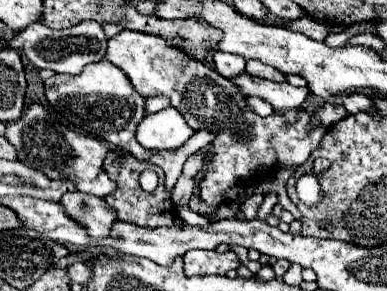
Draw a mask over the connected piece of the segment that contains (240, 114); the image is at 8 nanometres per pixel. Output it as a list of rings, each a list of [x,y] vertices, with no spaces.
[[[123,31],[115,37],[109,37],[107,45],[107,61],[123,69],[143,97],[167,95],[171,105],[185,115],[191,127],[197,131],[217,129],[217,139],[211,143],[213,159],[207,163],[205,177],[199,181],[201,199],[207,205],[219,207],[223,203],[223,191],[247,181],[249,177],[267,171],[275,173],[283,167],[305,163],[325,135],[325,127],[321,123],[307,133],[307,125],[311,123],[307,115],[299,115],[293,125],[285,125],[285,119],[279,113],[269,117],[251,113],[245,103],[247,97],[235,89],[227,77],[219,75],[215,69],[207,67],[185,51],[179,51],[179,47],[171,47],[163,37]]]

